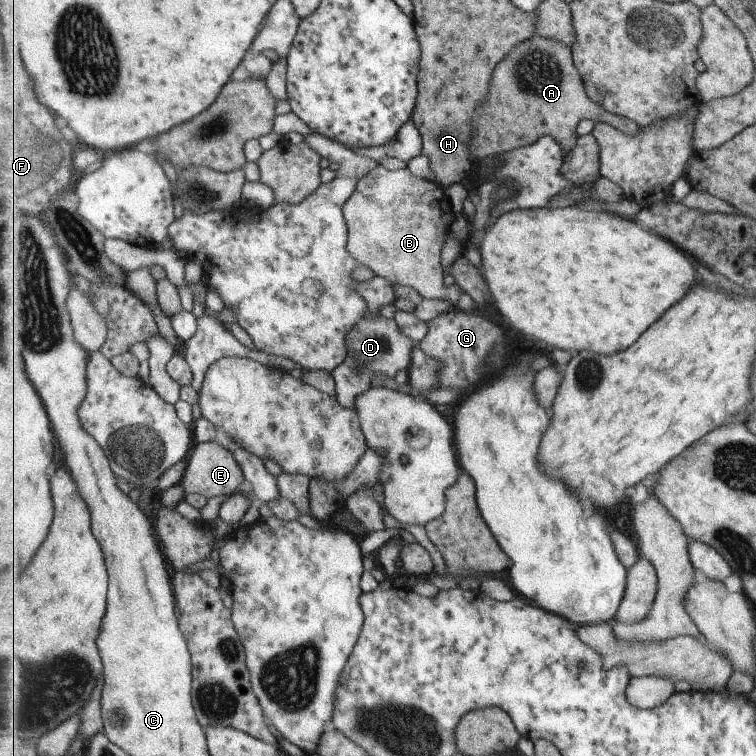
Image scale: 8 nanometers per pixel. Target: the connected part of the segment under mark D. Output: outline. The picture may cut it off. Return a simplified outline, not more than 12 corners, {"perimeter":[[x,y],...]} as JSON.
{"perimeter":[[368,312],[330,373],[355,410],[378,375],[409,370],[417,344],[394,319]]}

